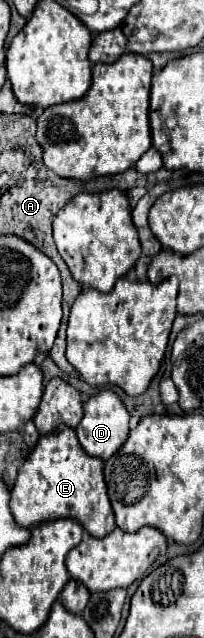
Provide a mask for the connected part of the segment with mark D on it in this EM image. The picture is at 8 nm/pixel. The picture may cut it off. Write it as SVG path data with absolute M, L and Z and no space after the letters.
M104 389L84 403L84 417L76 427L76 435L88 455L96 455L106 461L120 449L120 445L128 437L128 423L130 423L130 413L126 411L122 399L114 391Z

